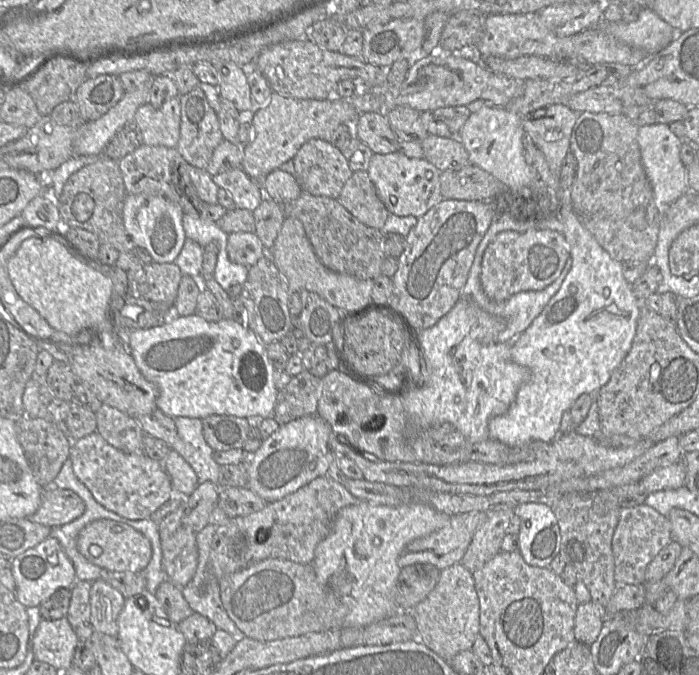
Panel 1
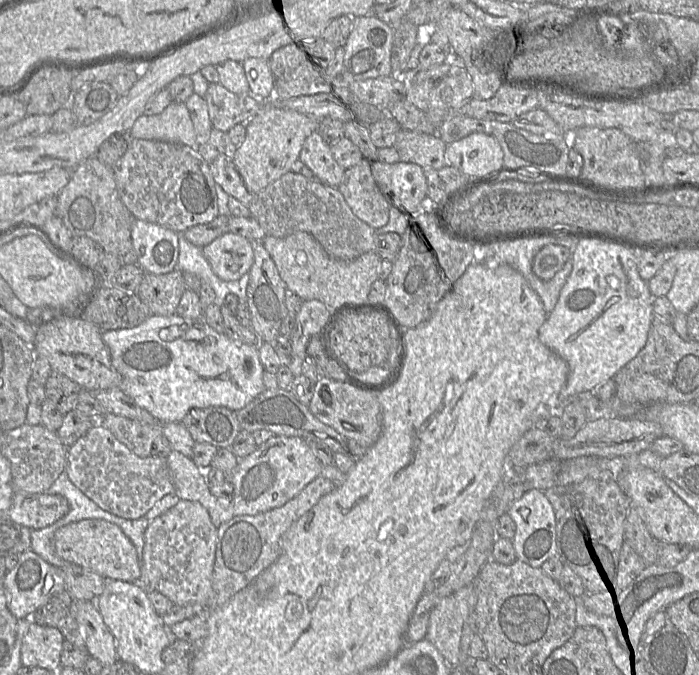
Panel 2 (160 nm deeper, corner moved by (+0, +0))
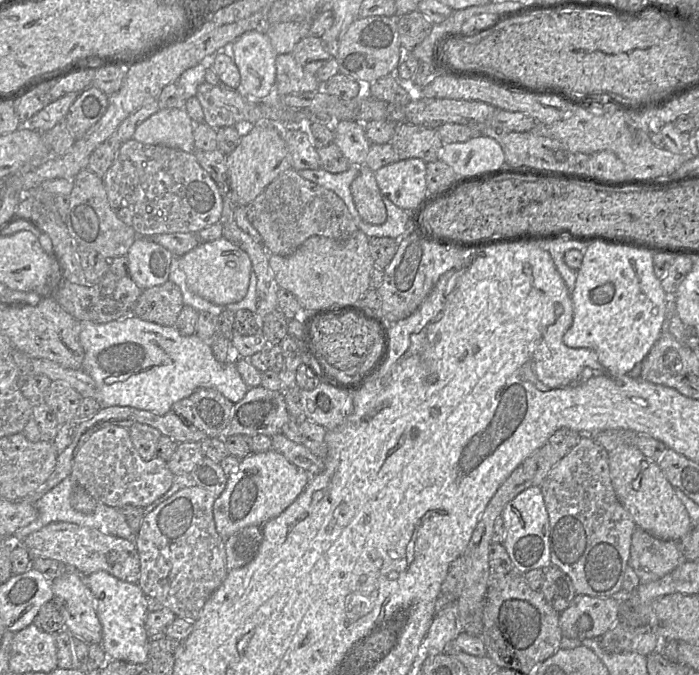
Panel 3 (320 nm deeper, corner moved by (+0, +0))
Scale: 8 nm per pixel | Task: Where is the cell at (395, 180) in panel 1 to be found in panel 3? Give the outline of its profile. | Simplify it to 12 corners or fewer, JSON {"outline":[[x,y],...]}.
{"outline":[[426,164],[375,171],[382,196],[410,212],[428,192]]}

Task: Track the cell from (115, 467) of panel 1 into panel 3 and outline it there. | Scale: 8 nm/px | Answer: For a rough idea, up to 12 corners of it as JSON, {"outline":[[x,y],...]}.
{"outline":[[128,428],[92,433],[70,477],[97,503],[147,507],[175,475]]}

